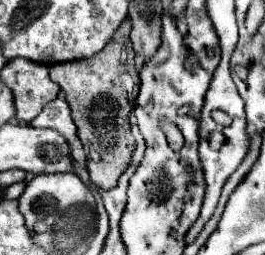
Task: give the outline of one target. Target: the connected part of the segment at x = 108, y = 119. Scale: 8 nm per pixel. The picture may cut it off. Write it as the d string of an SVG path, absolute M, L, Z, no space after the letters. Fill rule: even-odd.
M126 19L120 25L120 29L112 35L106 47L94 57L80 59L80 61L54 63L50 67L50 77L60 85L72 109L72 119L78 127L78 137L86 151L86 167L90 173L90 181L98 189L104 189L104 191L110 191L118 185L118 179L130 165L132 153L136 147L136 139L132 137L130 121L128 121L128 115L132 111L132 101L134 101L132 97L134 85L128 89L122 89L120 73L128 73L134 85L140 83L138 73L134 69L134 51L130 43L130 19ZM122 51L128 53L126 65L120 63Z

